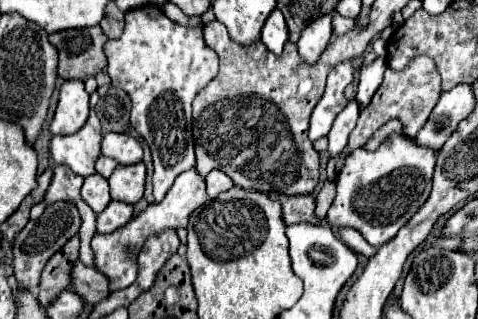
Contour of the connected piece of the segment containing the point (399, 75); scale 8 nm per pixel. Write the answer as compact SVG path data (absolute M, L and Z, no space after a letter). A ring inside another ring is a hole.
M418 56L410 62L408 68L404 70L392 70L392 68L386 68L384 72L384 82L380 84L378 92L374 94L372 102L360 112L360 118L358 118L358 124L356 128L352 130L350 134L350 140L348 140L348 146L342 150L340 156L336 158L330 158L328 160L328 176L336 176L334 172L342 168L342 158L352 152L354 148L360 148L368 142L368 138L382 126L386 124L388 120L392 118L398 118L404 126L404 134L408 138L414 138L418 134L418 130L426 124L432 108L436 106L438 98L440 98L442 90L440 90L440 74L434 66L434 60L428 58L428 56Z

